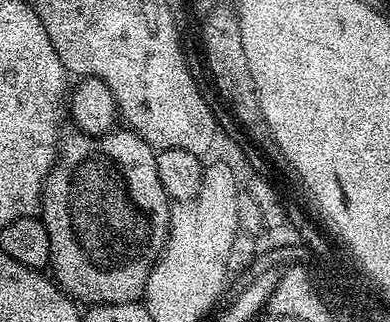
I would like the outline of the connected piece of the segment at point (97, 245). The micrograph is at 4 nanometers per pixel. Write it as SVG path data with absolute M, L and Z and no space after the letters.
M121 129L104 134L73 132L67 138L65 135L57 147L50 174L42 185L40 217L48 228L49 269L55 270L53 281L71 299L90 306L139 301L146 293L146 281L154 263L161 257L166 239L170 237L172 199L160 184L155 147L133 130Z

